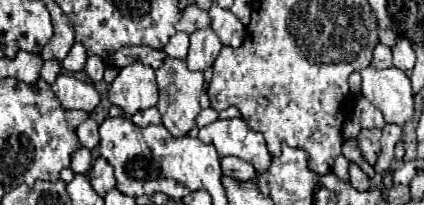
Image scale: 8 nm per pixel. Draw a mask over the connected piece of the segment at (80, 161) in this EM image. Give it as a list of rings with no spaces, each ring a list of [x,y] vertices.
[[[81,147],[79,151],[73,153],[73,159],[71,159],[71,171],[77,175],[87,175],[89,169],[91,169],[91,163],[93,163],[93,157],[91,157],[91,151],[87,147]]]

